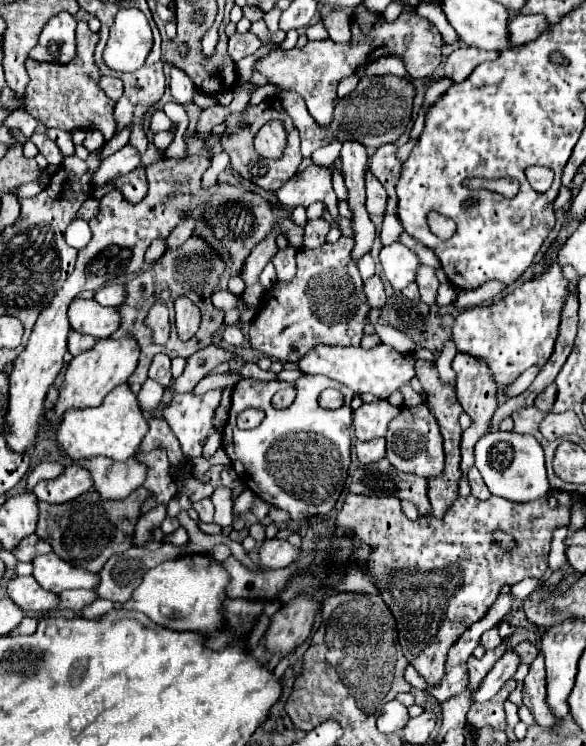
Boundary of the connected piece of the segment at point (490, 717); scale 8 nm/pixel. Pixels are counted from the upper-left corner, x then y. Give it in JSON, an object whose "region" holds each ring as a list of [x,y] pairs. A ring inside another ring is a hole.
{"region":[[[508,680],[494,698],[490,698],[488,702],[482,702],[482,704],[472,704],[470,706],[470,712],[468,712],[468,724],[474,730],[478,730],[482,726],[494,726],[498,730],[504,730],[506,728],[504,702],[506,702],[508,694],[514,688],[516,688],[516,682],[514,680]]]}

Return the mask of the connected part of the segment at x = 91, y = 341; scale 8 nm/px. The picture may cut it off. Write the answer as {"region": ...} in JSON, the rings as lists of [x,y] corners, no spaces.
{"region":[[[70,332],[70,336],[68,336],[68,350],[76,356],[80,352],[86,352],[86,350],[94,348],[96,342],[98,342],[98,338],[94,338],[94,336],[82,336],[80,332]]]}

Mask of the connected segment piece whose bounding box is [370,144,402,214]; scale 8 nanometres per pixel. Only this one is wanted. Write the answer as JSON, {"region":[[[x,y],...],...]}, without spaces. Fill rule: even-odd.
{"region":[[[386,144],[382,148],[378,148],[378,152],[374,152],[374,156],[370,158],[370,168],[372,174],[386,186],[388,192],[388,206],[386,206],[386,214],[394,214],[396,212],[396,192],[394,186],[400,178],[400,162],[396,160],[396,146],[394,144]]]}

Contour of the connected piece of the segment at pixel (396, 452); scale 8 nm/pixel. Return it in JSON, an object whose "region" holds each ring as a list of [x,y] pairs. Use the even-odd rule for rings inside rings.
{"region":[[[426,404],[408,408],[402,406],[402,412],[398,418],[390,422],[388,434],[386,434],[386,458],[390,464],[402,472],[410,472],[422,478],[440,476],[444,468],[444,452],[442,452],[442,434],[438,430],[438,424],[434,416],[430,414]]]}

